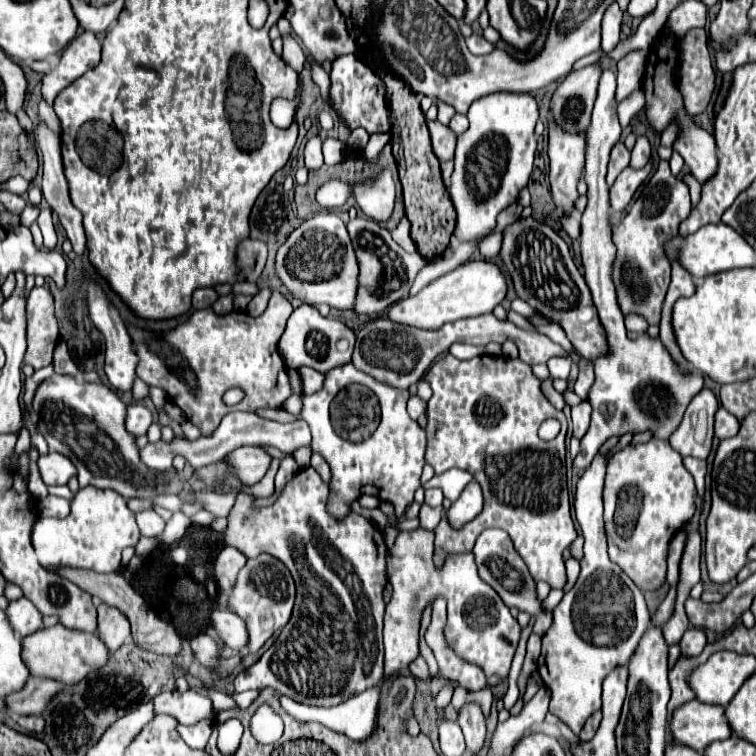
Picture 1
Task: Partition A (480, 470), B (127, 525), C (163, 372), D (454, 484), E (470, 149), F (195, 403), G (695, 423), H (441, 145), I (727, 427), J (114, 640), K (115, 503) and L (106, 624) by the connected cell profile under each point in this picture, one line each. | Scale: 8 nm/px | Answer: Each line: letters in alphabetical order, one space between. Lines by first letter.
A
B K
C F
D
E
G
H
I
J L

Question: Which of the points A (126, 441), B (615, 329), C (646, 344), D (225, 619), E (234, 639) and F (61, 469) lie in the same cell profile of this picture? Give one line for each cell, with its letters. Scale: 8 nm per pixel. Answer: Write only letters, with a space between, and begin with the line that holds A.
A
B C
D E
F

